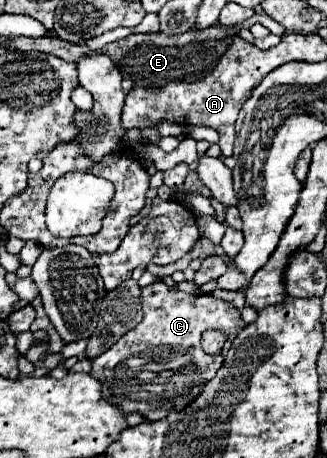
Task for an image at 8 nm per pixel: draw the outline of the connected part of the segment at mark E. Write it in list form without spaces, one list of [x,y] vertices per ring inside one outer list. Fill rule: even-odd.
[[[214,25],[204,31],[190,29],[174,37],[168,37],[164,33],[156,35],[134,33],[128,35],[126,39],[108,43],[106,47],[102,47],[102,53],[114,61],[122,77],[132,79],[132,87],[160,89],[164,87],[164,83],[170,81],[200,81],[206,75],[210,75],[212,69],[218,65],[222,53],[226,53],[226,49],[232,45],[236,33],[238,31],[234,27],[222,27],[222,25]]]

